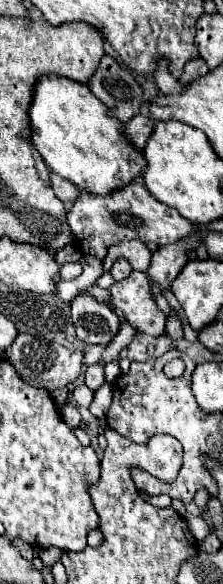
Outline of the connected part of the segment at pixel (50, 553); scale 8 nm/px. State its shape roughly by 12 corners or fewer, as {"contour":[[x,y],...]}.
{"contour":[[40,548],[40,560],[48,566],[56,564],[60,548]]}

